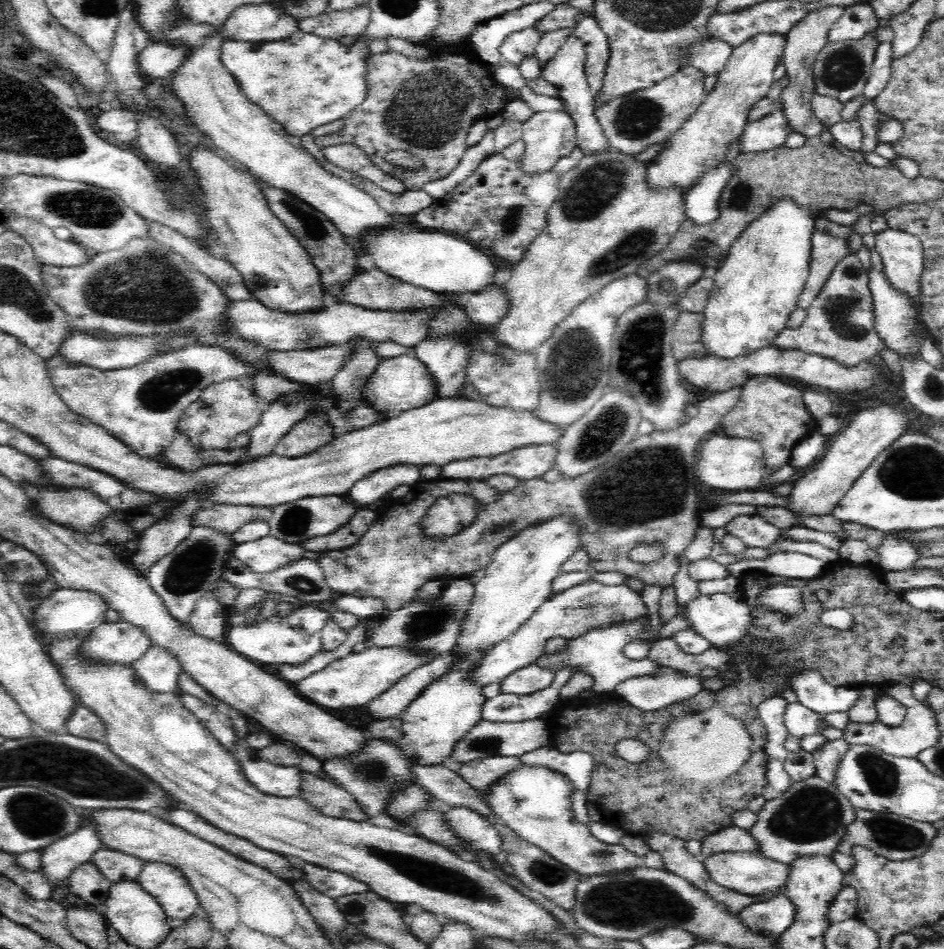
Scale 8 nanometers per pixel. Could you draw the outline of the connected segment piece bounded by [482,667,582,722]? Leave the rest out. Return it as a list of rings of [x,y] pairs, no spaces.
[[[581,667],[563,668],[556,671],[553,684],[534,694],[498,694],[483,706],[482,718],[492,722],[522,722],[546,718],[551,710],[560,703],[561,687],[568,683],[571,676]]]

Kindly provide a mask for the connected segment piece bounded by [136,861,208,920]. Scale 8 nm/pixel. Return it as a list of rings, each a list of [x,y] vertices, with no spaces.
[[[144,861],[144,868],[136,881],[170,918],[186,920],[194,915],[208,918],[192,885],[175,866]]]

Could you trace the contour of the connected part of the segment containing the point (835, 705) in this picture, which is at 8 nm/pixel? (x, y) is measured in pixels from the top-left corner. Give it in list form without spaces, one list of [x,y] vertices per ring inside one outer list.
[[[797,670],[790,677],[792,690],[782,692],[788,704],[800,702],[824,716],[831,712],[849,712],[860,698],[857,686],[844,687],[829,684],[816,670]]]

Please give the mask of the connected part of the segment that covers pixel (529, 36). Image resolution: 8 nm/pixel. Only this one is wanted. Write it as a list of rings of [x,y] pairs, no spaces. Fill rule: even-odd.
[[[524,28],[518,32],[512,32],[502,44],[500,44],[500,54],[505,62],[510,62],[516,66],[522,64],[522,58],[532,58],[536,54],[536,46],[540,42],[544,31],[532,28]]]

